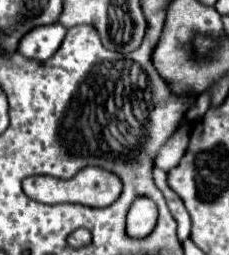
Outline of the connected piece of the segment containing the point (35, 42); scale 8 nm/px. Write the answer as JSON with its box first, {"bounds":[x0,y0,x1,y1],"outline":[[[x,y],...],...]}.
{"bounds":[18,22,66,60],"outline":[[[58,22],[32,28],[20,41],[18,50],[28,58],[48,60],[62,44],[66,28]]]}

